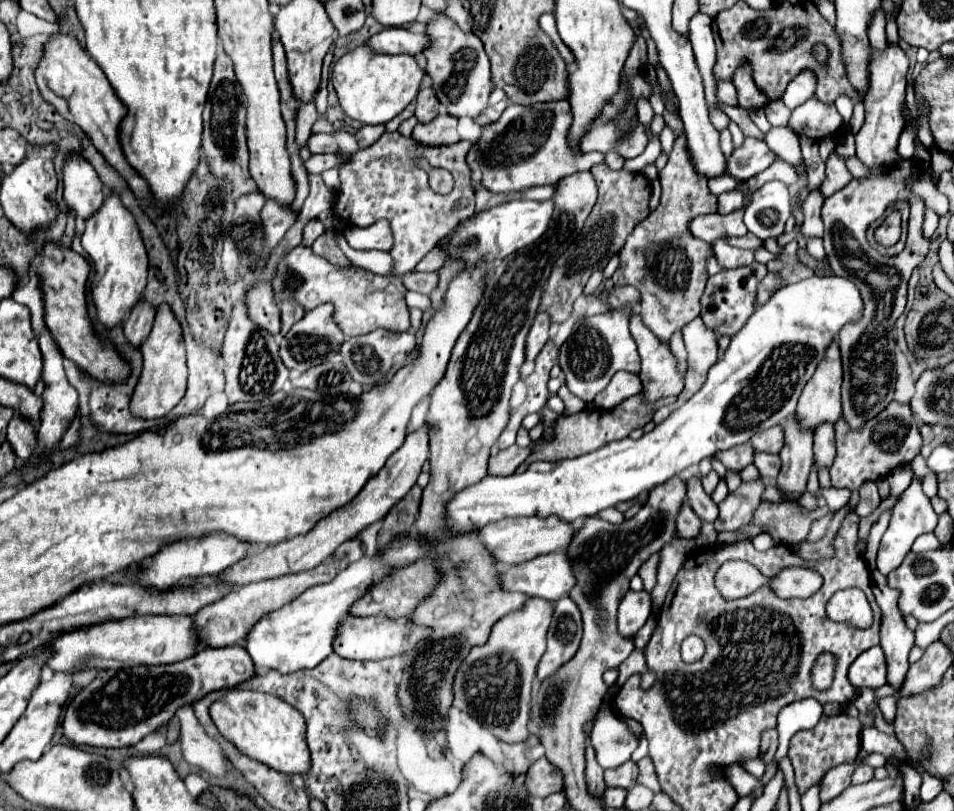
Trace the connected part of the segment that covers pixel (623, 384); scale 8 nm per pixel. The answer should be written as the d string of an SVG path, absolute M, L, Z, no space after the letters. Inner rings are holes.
M617 372L613 380L609 382L609 386L603 392L599 392L599 396L595 396L595 406L609 410L637 392L641 392L639 376L629 374L629 372Z

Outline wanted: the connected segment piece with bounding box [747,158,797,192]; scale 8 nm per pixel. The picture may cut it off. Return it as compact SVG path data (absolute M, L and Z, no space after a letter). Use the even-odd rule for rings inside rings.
M775 158L775 164L771 164L771 168L765 168L763 172L759 172L759 174L755 174L751 180L747 180L749 192L757 190L759 186L763 186L763 184L769 182L769 180L783 180L783 184L791 186L791 184L797 182L797 174L795 174L795 170L793 170L785 160Z

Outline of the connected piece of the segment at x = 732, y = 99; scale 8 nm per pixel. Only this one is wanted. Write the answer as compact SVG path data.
M715 78L715 84L717 84L717 98L723 102L723 104L729 104L729 106L737 106L737 92L735 92L735 86L727 80L717 80Z

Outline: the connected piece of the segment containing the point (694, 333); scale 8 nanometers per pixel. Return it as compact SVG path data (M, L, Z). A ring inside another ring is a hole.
M701 318L691 320L691 324L687 324L683 330L683 342L687 348L687 366L689 366L689 381L685 381L684 389L679 394L674 404L659 408L653 414L653 422L659 424L663 422L673 410L677 410L687 400L689 400L699 388L703 386L707 372L711 370L711 366L717 362L717 338L715 334L703 324Z

